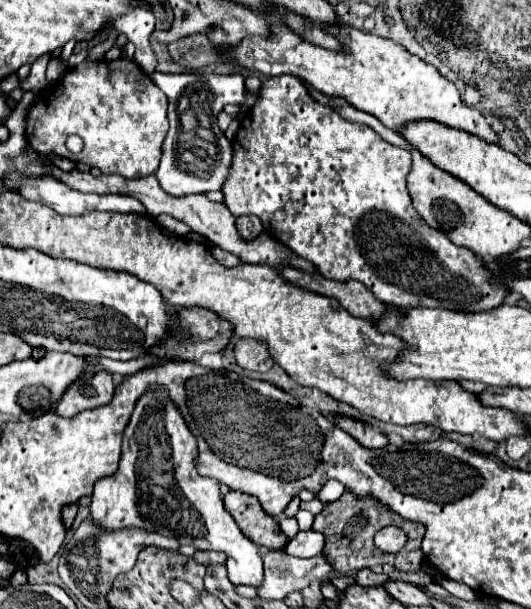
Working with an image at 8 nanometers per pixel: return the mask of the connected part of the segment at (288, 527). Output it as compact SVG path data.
M280 517L280 529L286 533L288 539L292 539L296 533L298 533L298 523L294 517Z

